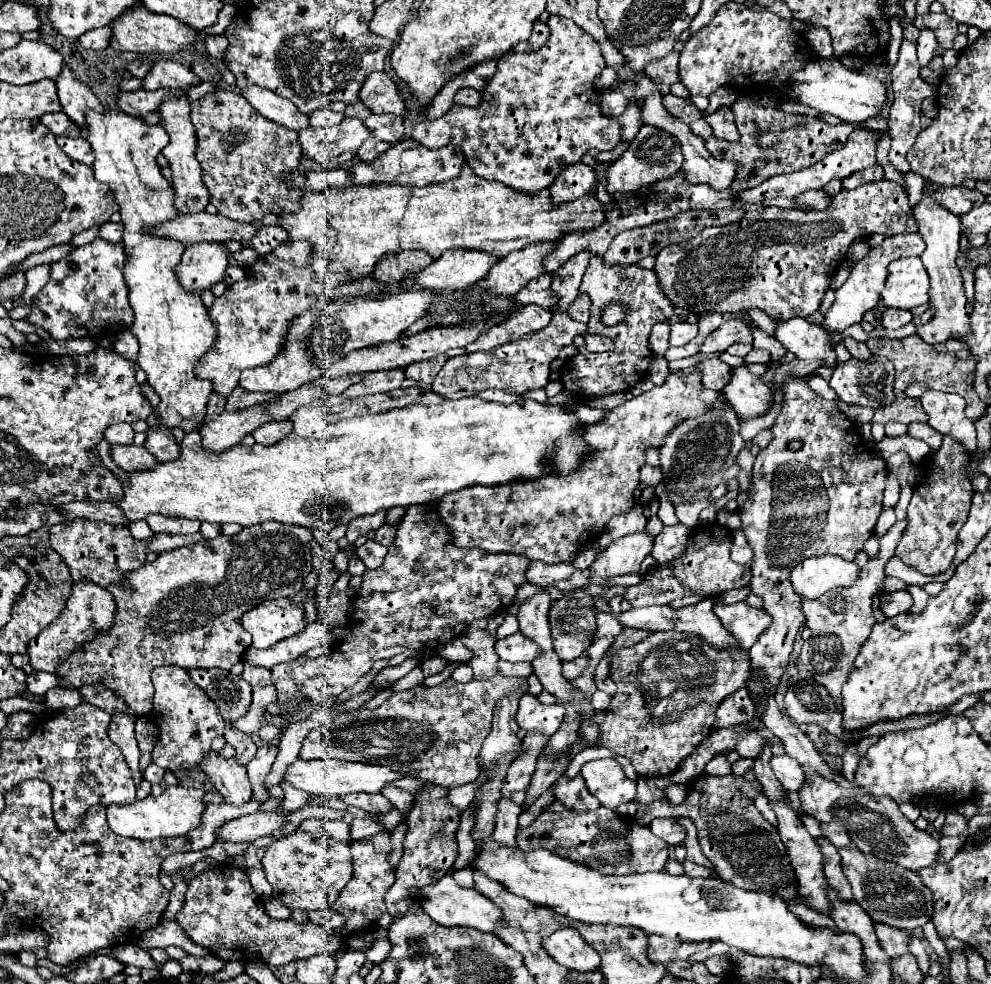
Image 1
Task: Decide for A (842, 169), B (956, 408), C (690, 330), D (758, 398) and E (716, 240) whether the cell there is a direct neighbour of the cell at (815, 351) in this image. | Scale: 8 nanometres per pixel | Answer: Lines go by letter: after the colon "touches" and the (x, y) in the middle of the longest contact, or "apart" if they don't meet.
A: apart
B: apart
C: apart
D: apart
E: touches (790, 318)

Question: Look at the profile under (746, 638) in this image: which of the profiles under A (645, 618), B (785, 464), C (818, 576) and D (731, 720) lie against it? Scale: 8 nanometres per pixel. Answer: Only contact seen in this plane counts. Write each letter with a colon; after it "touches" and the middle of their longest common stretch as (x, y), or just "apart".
A: touches (724, 626)
B: touches (764, 630)
C: apart
D: apart

